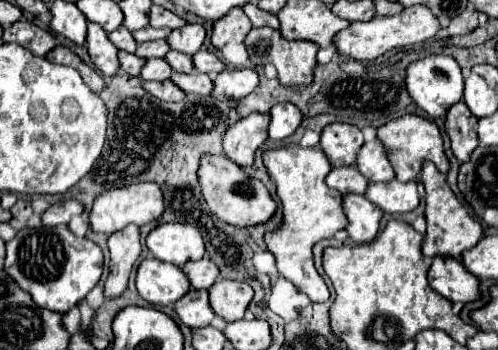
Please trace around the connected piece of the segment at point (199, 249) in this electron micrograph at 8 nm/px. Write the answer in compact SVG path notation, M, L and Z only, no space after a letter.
M182 223L158 225L146 239L148 249L156 259L182 267L188 261L204 257L204 241L196 227Z

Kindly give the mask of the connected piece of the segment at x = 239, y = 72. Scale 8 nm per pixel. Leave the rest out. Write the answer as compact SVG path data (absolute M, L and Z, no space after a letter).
M236 69L222 71L214 77L212 95L218 101L226 99L242 99L258 87L258 73L254 69Z

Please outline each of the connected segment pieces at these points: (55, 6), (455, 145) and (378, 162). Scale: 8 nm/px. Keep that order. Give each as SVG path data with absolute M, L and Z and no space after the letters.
M52 1L50 3L50 29L56 35L62 35L76 45L84 45L86 41L86 17L82 17L82 11L74 3L66 1Z
M464 101L456 103L446 115L446 133L452 141L452 151L460 163L468 161L478 145L476 123L478 119L472 115Z
M380 139L362 145L356 167L368 181L390 181L396 177L392 163L388 159L386 145Z

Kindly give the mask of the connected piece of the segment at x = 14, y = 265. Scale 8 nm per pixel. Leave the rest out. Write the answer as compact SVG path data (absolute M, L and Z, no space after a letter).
M42 227L42 229L22 229L12 241L6 243L4 271L18 281L18 285L30 291L38 307L66 313L78 301L82 301L92 287L100 281L104 255L102 249L88 239L86 247L78 251L74 247L76 237L68 227Z

